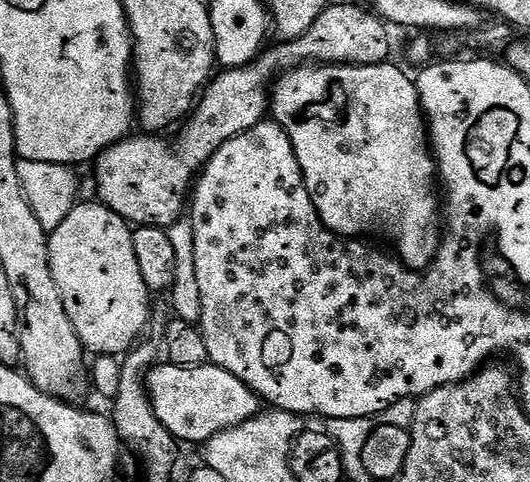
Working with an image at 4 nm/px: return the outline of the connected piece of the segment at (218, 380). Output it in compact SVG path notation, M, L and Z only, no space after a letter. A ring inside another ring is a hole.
M159 363L146 377L146 389L150 392L156 419L168 427L179 443L186 441L210 441L220 431L236 427L260 412L260 398L236 375L220 366L207 363L185 369L179 365ZM259 405L259 406L258 406Z

